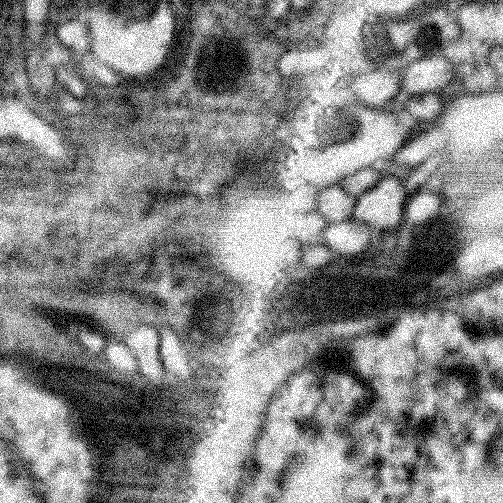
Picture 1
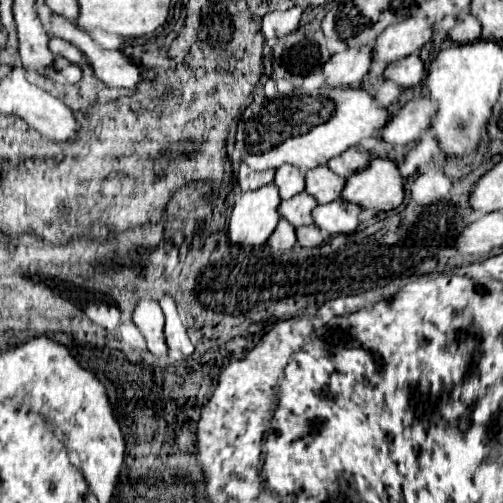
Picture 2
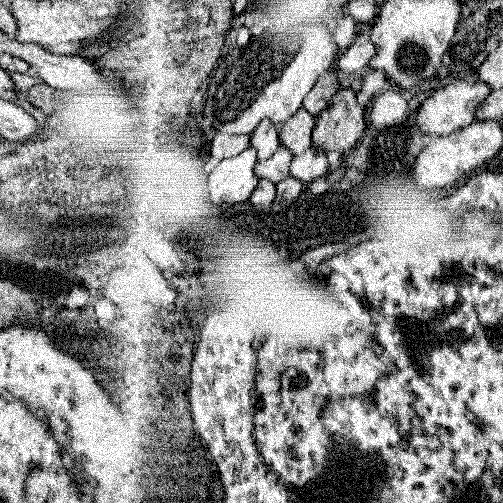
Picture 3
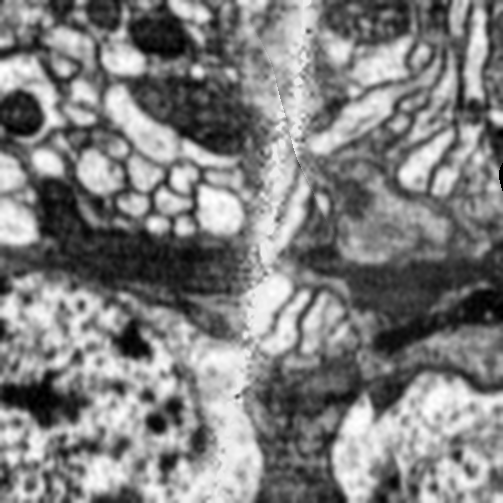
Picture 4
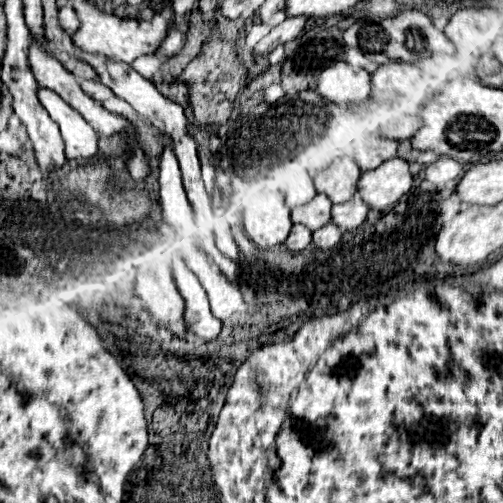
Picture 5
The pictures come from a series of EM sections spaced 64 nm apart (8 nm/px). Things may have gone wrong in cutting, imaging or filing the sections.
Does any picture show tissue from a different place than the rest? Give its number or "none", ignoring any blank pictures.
none

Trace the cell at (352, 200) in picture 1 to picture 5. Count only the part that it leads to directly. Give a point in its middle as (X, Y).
(340, 185)

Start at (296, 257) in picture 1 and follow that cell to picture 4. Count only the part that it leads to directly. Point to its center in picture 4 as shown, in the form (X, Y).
(184, 227)

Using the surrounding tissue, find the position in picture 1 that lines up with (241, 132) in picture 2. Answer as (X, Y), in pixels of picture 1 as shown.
(239, 175)

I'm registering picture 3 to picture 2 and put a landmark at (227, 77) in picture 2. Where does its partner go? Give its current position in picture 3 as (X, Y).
(201, 41)

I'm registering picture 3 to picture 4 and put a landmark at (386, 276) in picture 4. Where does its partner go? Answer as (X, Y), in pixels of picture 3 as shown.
(60, 216)

